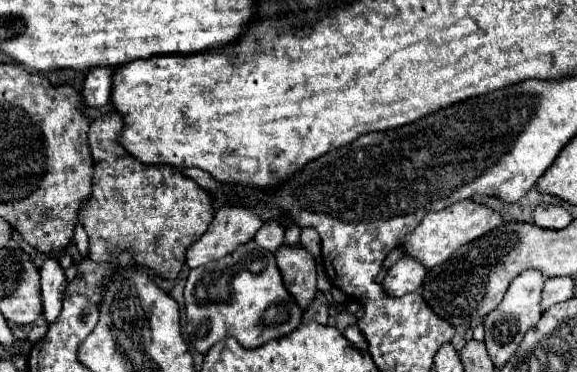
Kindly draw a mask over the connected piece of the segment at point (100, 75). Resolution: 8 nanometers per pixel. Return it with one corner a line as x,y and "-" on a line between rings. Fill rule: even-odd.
99,66
91,68
81,88
83,104
89,108
105,106
111,96
111,80
113,80
113,68
99,68

